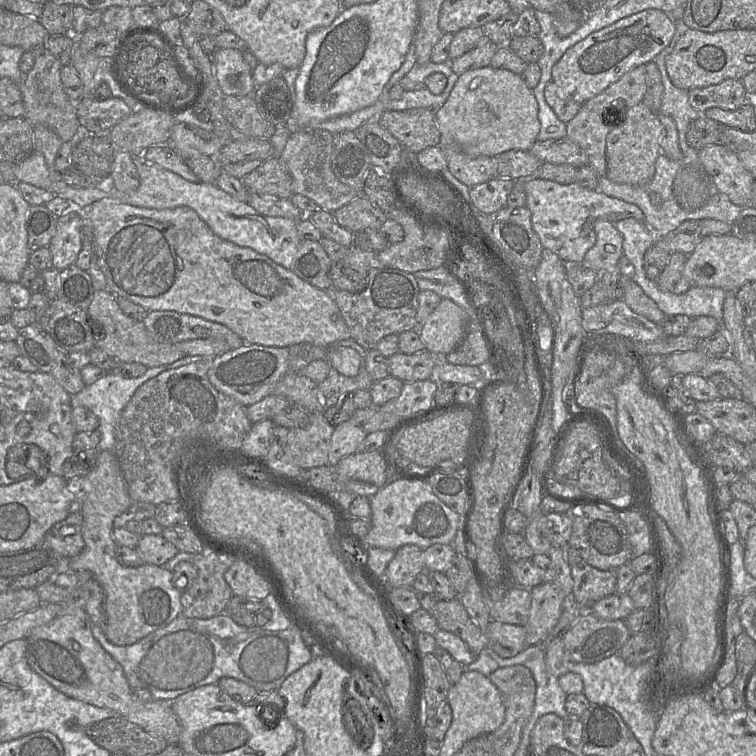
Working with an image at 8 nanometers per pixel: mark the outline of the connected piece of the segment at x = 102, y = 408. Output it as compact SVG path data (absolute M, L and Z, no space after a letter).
M184 356L183 358L166 365L150 367L146 372L137 378L125 378L118 373L108 372L106 376L100 378L91 385L75 395L70 395L72 408L76 406L84 406L90 409L99 419L98 430L101 433L101 440L98 444L97 451L113 451L115 447L115 425L122 409L130 401L135 391L146 381L157 376L158 374L169 370L175 369L193 362L201 361L204 359L202 356Z

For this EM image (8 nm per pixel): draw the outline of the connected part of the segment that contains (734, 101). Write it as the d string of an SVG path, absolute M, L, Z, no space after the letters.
M728 79L706 88L688 91L690 104L701 115L710 108L735 111L750 100L742 80Z

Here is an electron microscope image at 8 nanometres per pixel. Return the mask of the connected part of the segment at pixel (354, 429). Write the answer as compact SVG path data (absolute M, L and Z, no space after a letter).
M349 421L335 426L330 439L328 465L336 466L343 457L355 453L366 436L364 430Z

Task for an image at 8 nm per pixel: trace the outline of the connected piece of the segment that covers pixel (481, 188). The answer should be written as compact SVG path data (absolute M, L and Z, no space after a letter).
M497 177L470 187L473 205L483 213L496 214L505 207L514 183L513 179Z

